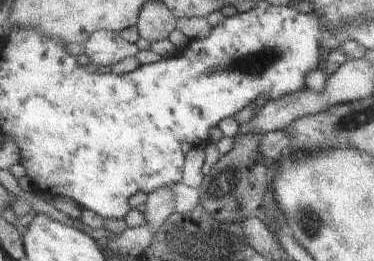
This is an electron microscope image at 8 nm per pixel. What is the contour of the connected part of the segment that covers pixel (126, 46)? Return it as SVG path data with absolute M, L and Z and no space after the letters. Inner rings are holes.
M99 30L84 44L85 55L97 65L114 66L125 58L137 57L139 47L129 43L120 33Z

